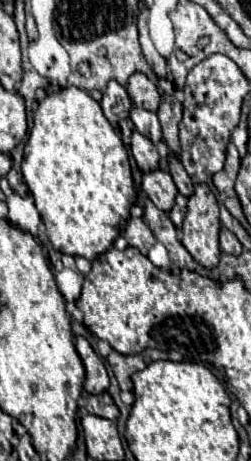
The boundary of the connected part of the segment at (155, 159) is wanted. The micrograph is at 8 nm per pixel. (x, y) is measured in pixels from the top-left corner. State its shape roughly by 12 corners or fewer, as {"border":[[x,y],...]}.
{"border":[[139,131],[131,137],[137,167],[159,169],[159,153]]}

